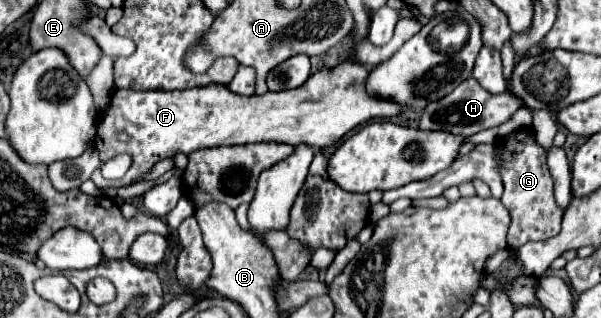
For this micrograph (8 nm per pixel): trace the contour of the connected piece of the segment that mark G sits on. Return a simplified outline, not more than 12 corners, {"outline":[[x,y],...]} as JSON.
{"outline":[[533,128],[495,142],[507,246],[559,234],[547,152]]}

